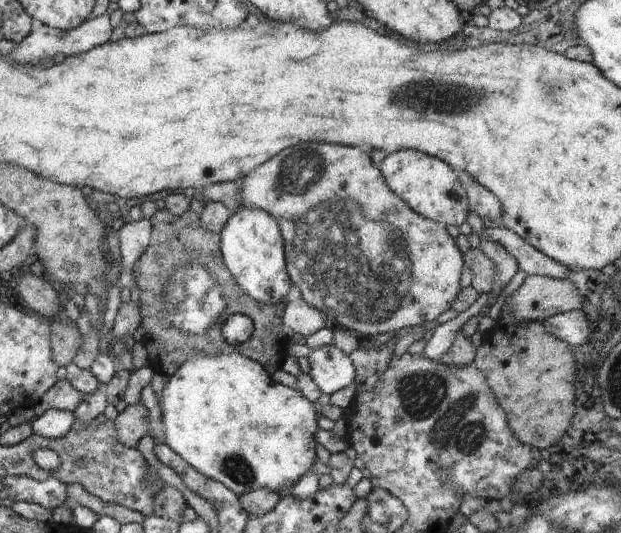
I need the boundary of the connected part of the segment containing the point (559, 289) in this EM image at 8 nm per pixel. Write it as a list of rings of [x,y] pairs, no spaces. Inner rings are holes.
[[[528,275],[523,285],[508,296],[502,311],[508,309],[519,321],[545,319],[568,311],[582,311],[580,291],[568,279],[558,280],[542,275]]]

